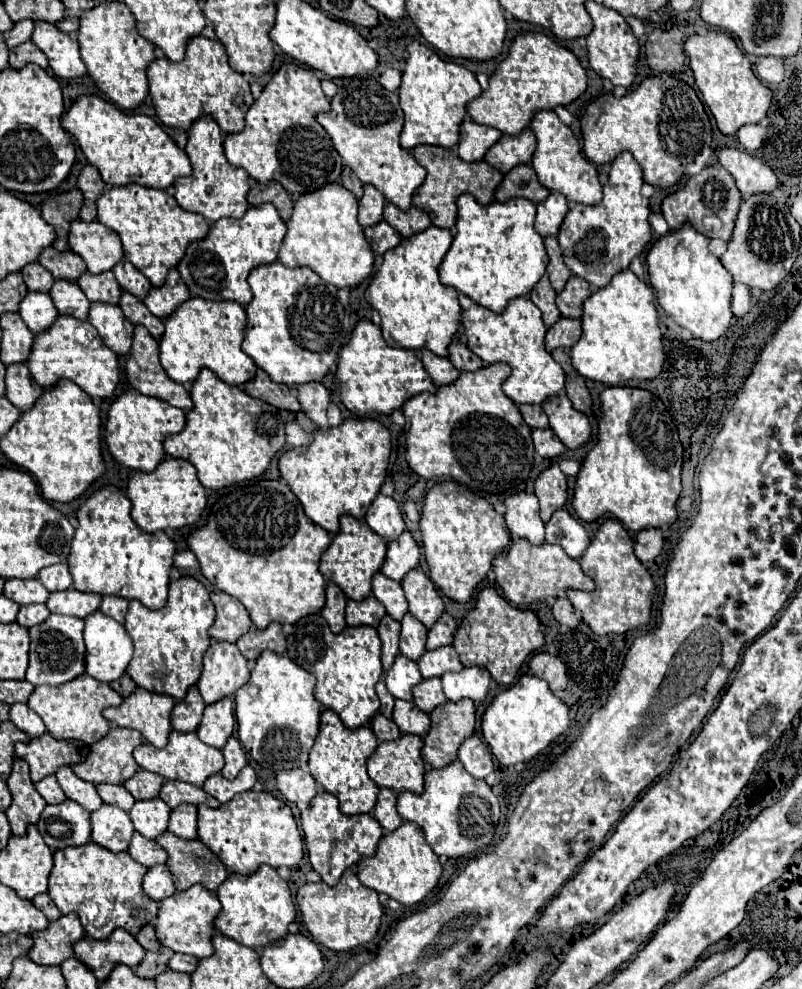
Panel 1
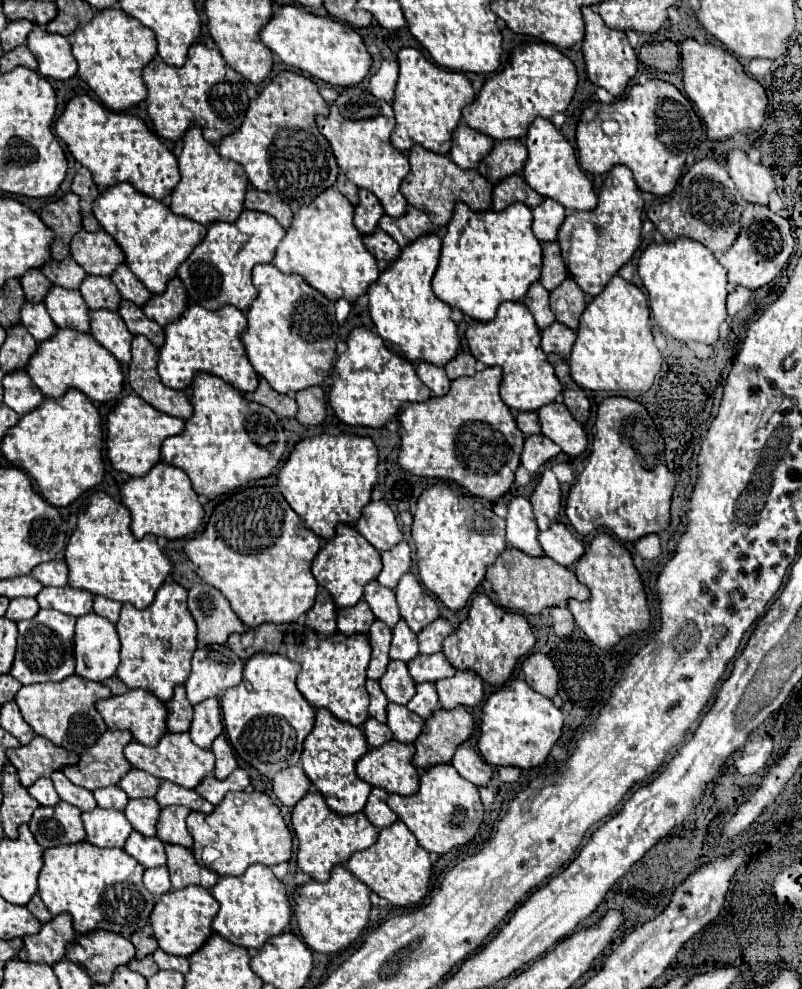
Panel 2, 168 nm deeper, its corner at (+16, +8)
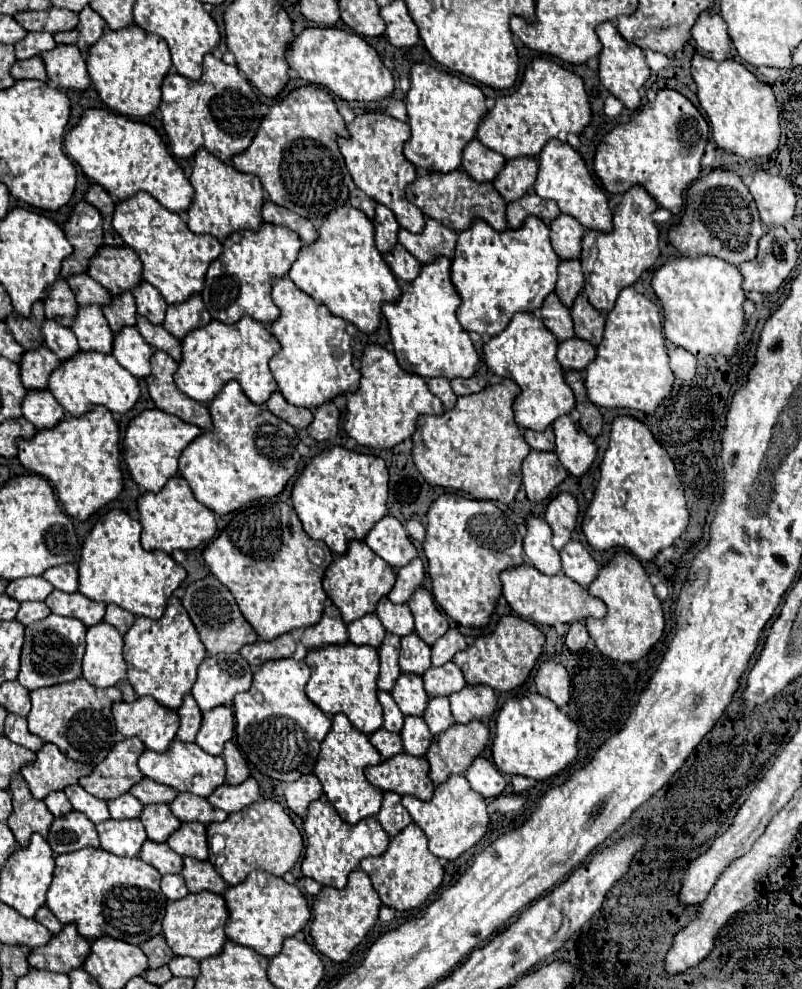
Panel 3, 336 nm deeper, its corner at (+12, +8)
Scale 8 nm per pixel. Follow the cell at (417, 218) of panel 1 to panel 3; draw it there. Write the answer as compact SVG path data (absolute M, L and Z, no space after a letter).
M426 219L426 227L422 233L410 233L406 229L400 229L398 241L404 245L422 265L428 265L436 261L438 257L452 259L454 247L456 247L458 233L444 227L436 219Z

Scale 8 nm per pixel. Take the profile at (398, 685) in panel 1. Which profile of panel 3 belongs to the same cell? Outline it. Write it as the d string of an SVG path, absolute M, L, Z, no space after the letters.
M402 673L392 689L392 697L398 703L404 715L422 717L424 709L428 707L428 693L424 693L422 677L412 673Z

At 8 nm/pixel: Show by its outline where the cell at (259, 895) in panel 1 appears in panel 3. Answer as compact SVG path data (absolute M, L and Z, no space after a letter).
M264 870L252 871L244 883L228 887L224 899L230 909L230 919L226 923L228 939L254 949L268 959L272 959L274 953L280 953L284 939L294 937L310 921L310 907L300 889Z

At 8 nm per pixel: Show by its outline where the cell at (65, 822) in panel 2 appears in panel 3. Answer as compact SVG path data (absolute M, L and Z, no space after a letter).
M78 811L54 819L48 835L48 843L54 853L72 853L84 847L98 847L98 833L92 821Z

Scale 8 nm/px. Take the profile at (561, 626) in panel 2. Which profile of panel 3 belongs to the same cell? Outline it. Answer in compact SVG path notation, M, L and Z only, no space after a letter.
M576 621L570 625L570 631L566 635L566 647L570 649L572 655L578 655L578 653L584 653L590 645L590 635L584 627L582 621Z

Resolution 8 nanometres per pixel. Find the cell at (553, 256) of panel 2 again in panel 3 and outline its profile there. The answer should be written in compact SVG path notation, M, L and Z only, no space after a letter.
M562 261L558 267L558 283L556 283L556 295L560 301L570 309L574 299L584 289L584 273L580 267L580 261Z

